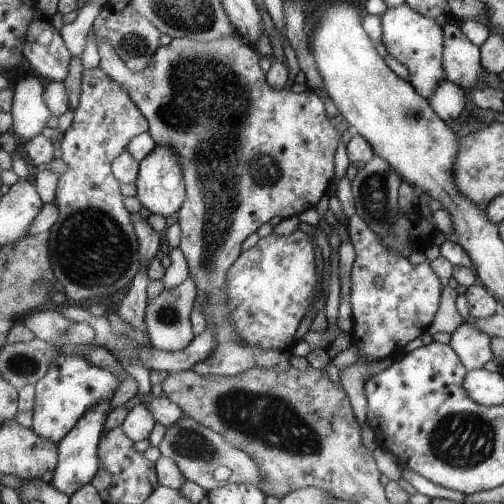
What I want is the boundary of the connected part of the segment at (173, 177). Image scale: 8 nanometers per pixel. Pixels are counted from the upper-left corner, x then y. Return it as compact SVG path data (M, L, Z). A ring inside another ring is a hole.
M156 144L156 148L150 151L148 156L144 156L139 164L139 176L135 180L137 186L138 200L152 214L168 217L174 212L178 212L184 203L184 176L183 166L180 164L176 152L168 146Z

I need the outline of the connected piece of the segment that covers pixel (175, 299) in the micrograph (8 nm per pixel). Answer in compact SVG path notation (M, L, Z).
M188 276L176 288L164 289L159 296L147 300L144 329L150 336L151 346L162 352L178 352L195 338L192 330L191 312L196 301L196 281Z

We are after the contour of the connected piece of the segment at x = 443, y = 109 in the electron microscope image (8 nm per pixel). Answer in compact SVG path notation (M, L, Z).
M444 80L432 94L429 103L439 114L439 117L447 123L453 123L460 118L466 108L467 97L463 88L453 82Z

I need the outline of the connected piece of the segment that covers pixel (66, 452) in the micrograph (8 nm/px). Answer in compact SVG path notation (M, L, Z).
M111 401L102 402L96 408L92 408L83 419L80 420L78 426L72 430L71 434L66 436L60 443L60 466L54 471L54 486L60 488L62 492L68 492L70 495L76 494L83 486L90 484L100 470L99 446L104 436L104 428L108 418L111 417L110 406Z

